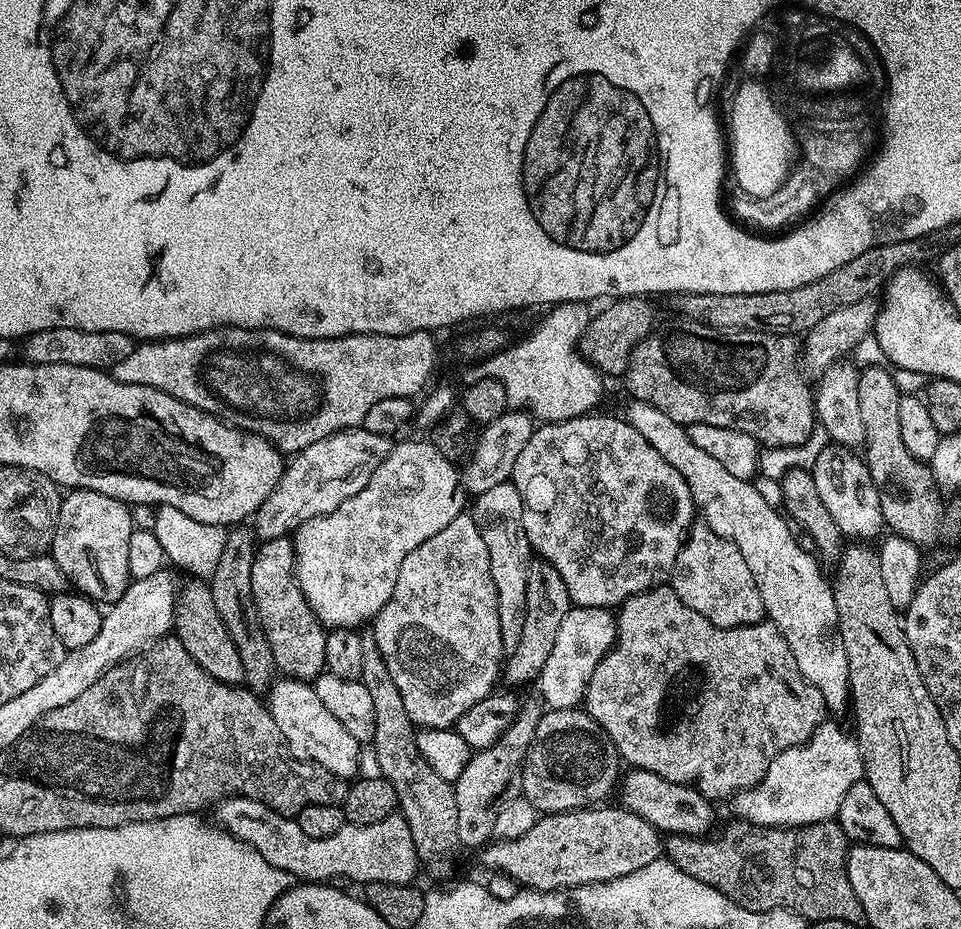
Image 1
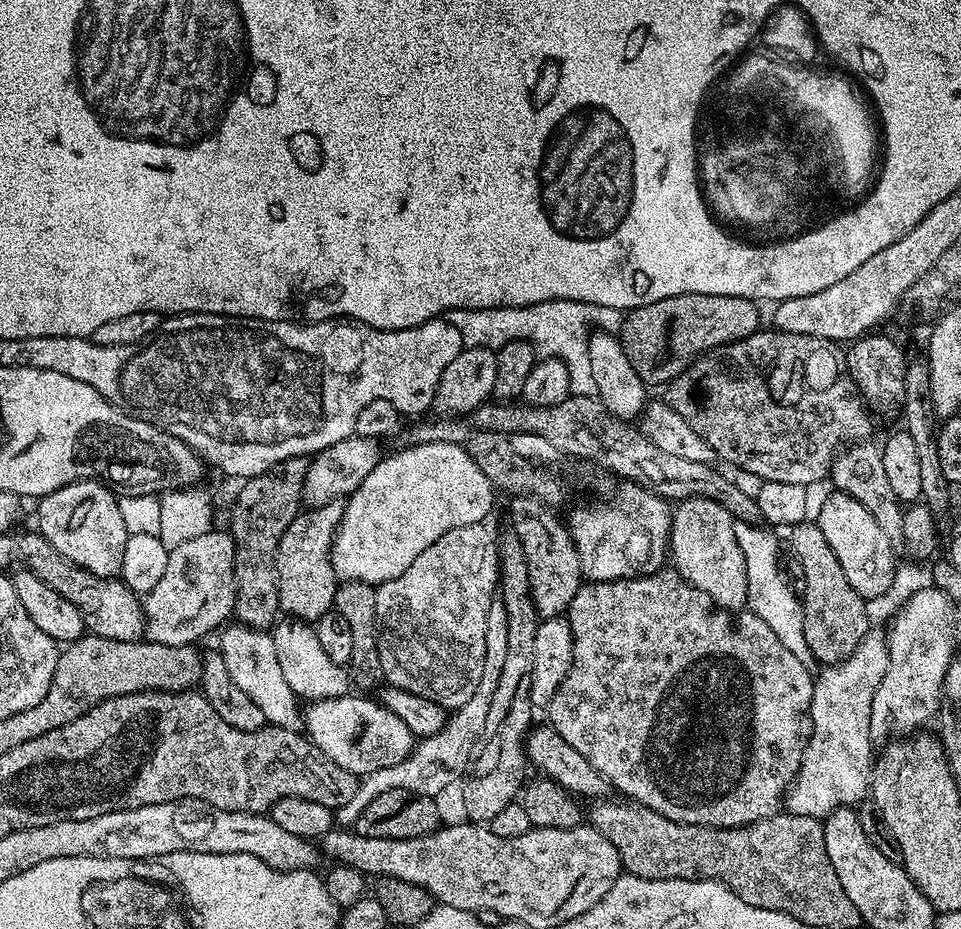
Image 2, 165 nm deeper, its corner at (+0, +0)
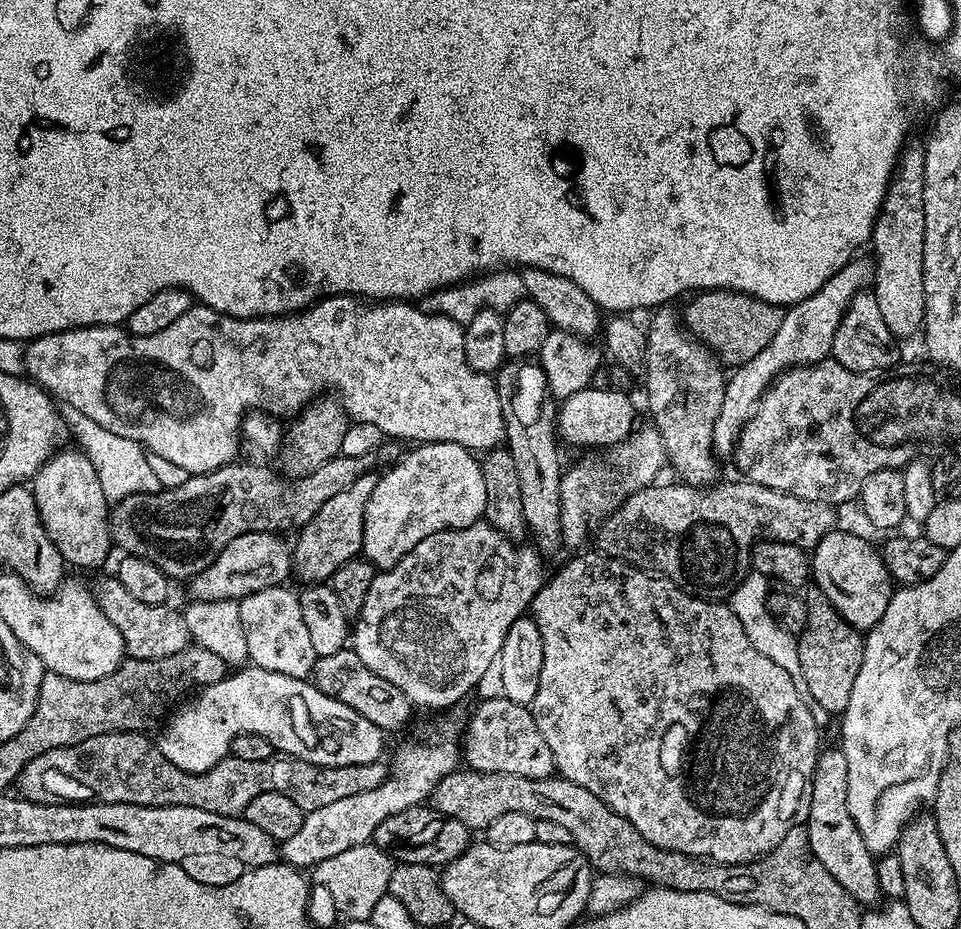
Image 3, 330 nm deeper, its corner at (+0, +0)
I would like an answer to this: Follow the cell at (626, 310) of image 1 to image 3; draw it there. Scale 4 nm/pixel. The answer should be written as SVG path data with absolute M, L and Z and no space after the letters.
M714 288L697 291L692 298L684 312L682 308L682 323L688 335L695 336L718 357L721 365L732 370L750 362L750 358L764 350L770 344L770 338L778 334L778 326L782 326L785 309L779 304L759 300L757 296Z

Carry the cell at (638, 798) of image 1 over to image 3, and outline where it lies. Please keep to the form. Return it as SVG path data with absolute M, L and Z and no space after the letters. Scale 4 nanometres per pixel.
M495 694L484 700L472 712L468 720L468 729L462 732L462 760L473 772L497 772L498 774L518 774L522 778L546 778L556 772L554 754L546 738L542 738L542 730L538 730L538 722L534 722L531 707L510 702L502 694Z

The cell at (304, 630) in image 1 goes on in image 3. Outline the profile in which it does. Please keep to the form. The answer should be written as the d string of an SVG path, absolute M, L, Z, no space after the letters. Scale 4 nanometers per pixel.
M367 472L358 478L346 490L334 494L330 502L322 505L322 510L310 518L310 522L299 529L300 536L292 548L292 571L295 579L304 580L305 585L323 584L331 581L334 570L342 566L342 562L357 559L364 546L364 519L366 518L366 502L370 502L370 494L374 494L377 477Z

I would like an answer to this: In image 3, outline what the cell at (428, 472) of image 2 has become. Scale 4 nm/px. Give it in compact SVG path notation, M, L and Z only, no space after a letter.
M420 444L413 448L416 449L405 451L402 458L377 479L374 494L370 494L370 502L366 502L362 556L378 570L393 568L422 538L430 538L430 534L477 523L486 510L486 482L482 482L480 460L469 449L457 444Z

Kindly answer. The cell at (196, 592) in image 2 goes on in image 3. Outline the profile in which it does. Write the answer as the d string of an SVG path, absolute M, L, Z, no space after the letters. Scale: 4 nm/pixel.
M251 532L242 534L218 554L218 558L206 570L193 576L190 581L192 600L235 600L254 594L258 590L278 588L287 576L293 575L292 548L280 541L275 532Z

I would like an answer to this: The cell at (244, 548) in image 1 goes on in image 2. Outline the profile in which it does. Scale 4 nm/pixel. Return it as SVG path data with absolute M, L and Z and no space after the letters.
M302 456L283 460L262 474L243 481L236 505L232 508L230 531L236 541L232 573L236 579L236 606L234 616L248 628L268 630L277 623L280 603L276 585L276 547L286 534L286 526L302 511L304 479L309 461Z

